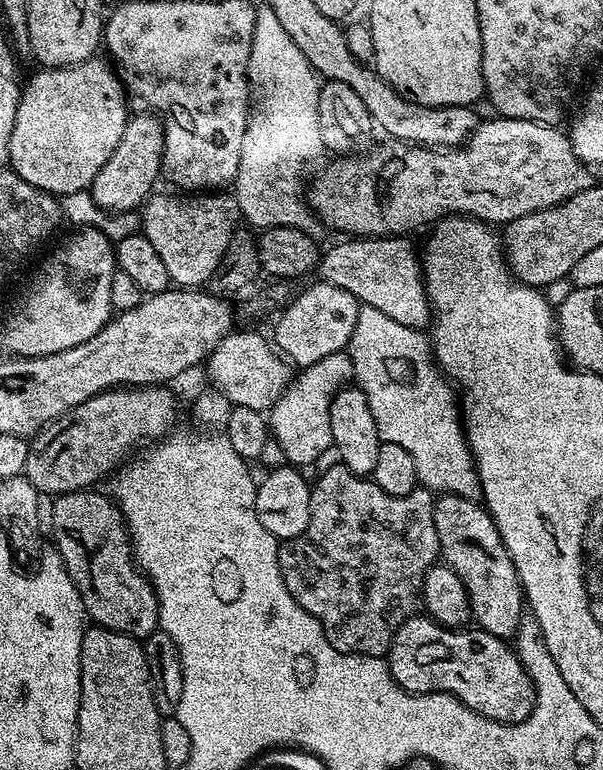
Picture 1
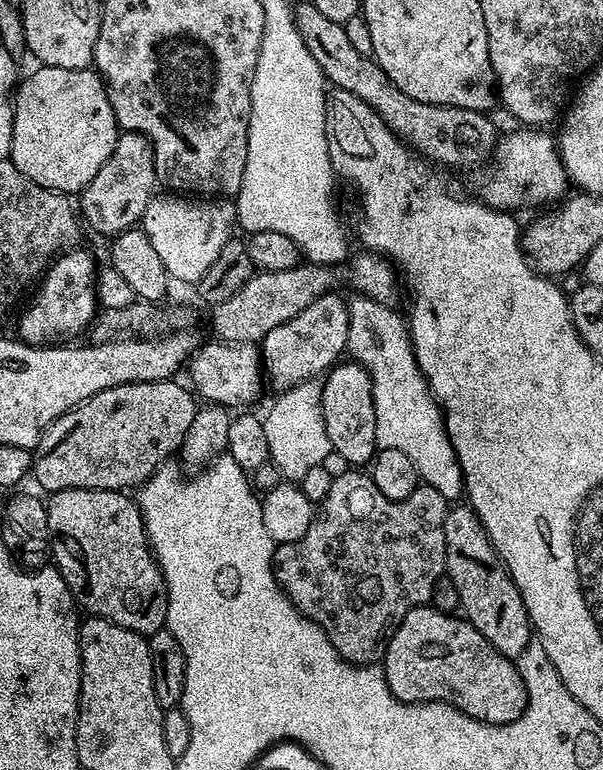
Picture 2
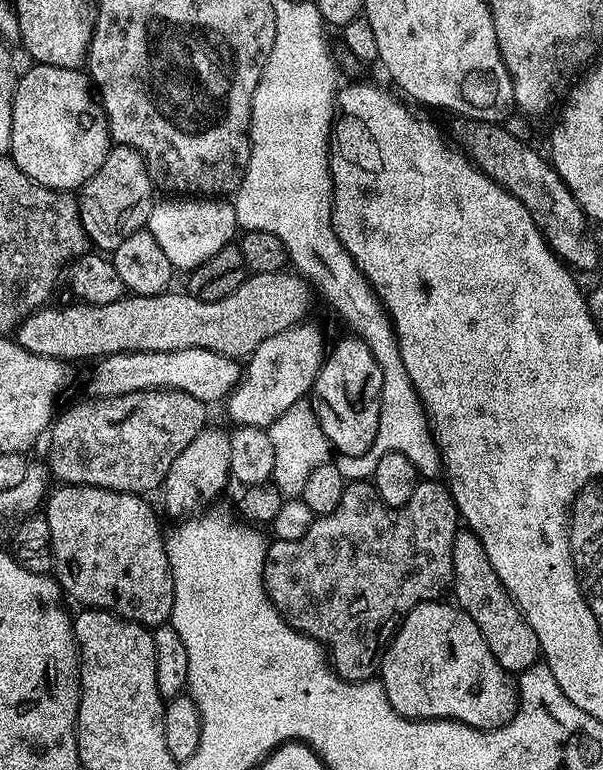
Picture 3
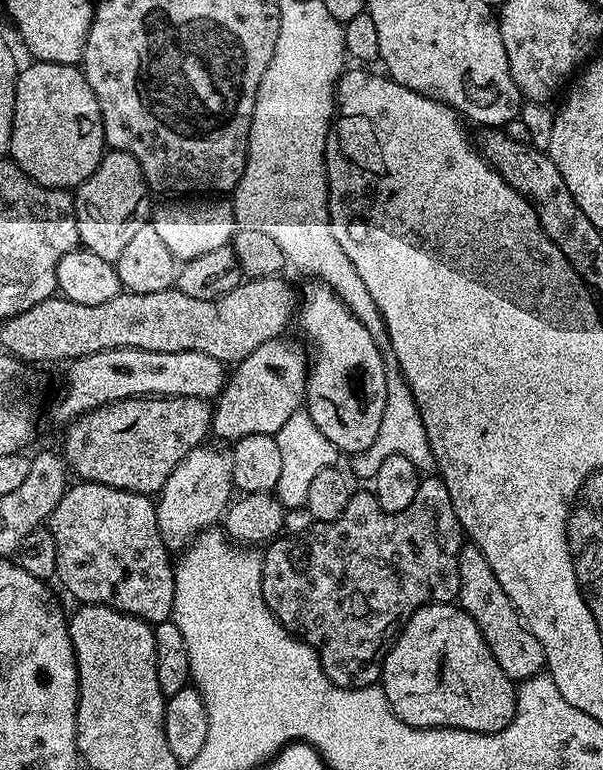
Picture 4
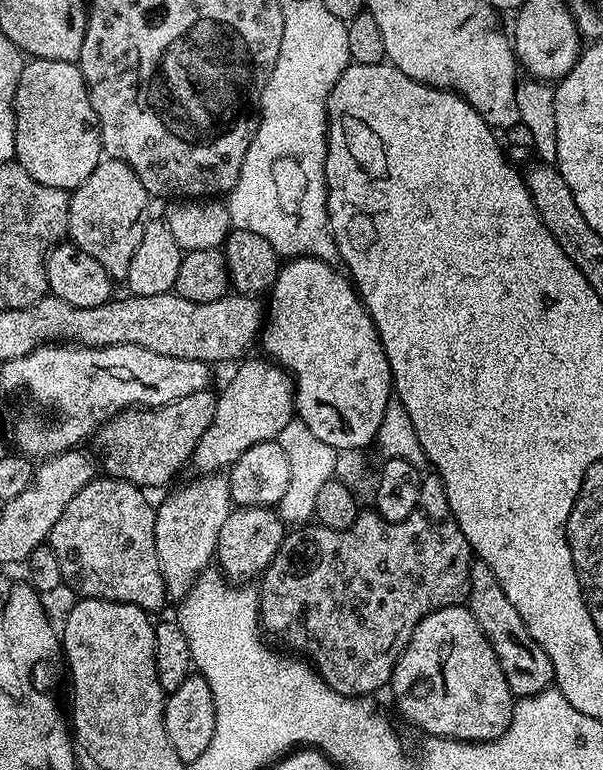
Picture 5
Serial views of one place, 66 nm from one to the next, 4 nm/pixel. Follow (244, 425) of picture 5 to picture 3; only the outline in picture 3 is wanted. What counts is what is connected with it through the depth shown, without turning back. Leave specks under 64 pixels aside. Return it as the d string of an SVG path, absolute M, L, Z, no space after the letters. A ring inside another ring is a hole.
M301 322L274 334L274 338L266 338L258 350L254 350L247 357L242 368L239 384L233 388L232 393L226 397L228 404L228 416L233 425L258 426L269 428L290 406L294 406L299 400L305 399L313 391L320 368L326 359L326 347L324 348L324 336L316 324Z

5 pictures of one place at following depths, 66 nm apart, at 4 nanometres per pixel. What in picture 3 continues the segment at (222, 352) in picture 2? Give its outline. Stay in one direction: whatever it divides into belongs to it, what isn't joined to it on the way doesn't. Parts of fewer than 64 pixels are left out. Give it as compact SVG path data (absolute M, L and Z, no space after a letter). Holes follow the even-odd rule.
M187 348L173 352L120 352L99 361L96 378L92 382L96 396L117 396L127 392L149 390L175 390L198 398L212 406L215 400L223 401L240 382L242 364L239 359L223 356L214 350Z

